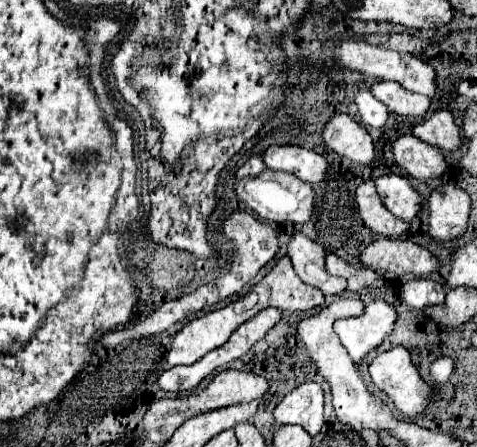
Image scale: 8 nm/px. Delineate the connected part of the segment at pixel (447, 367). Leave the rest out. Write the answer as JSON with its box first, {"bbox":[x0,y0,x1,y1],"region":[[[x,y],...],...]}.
{"bbox":[431,357,453,385],"region":[[[439,357],[437,361],[431,363],[431,383],[433,385],[443,385],[449,381],[451,373],[453,373],[453,359],[451,357]]]}

